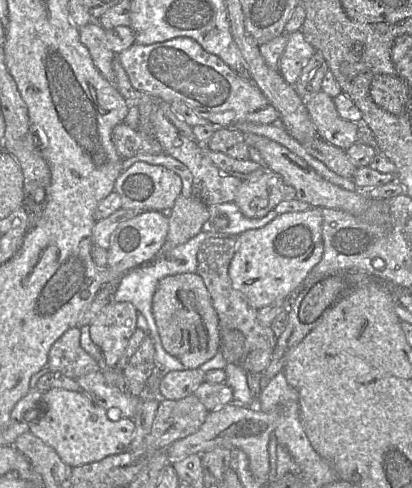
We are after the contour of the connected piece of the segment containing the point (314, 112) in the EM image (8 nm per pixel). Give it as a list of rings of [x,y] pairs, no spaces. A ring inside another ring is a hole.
[[[320,90],[304,99],[319,137],[344,150],[357,142],[358,123],[343,119],[331,96]]]

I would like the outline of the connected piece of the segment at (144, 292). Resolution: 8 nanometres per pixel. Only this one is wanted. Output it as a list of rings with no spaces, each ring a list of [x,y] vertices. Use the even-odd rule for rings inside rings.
[[[227,202],[223,204],[208,206],[210,217],[204,225],[204,229],[198,233],[196,236],[191,238],[184,244],[181,244],[168,252],[160,252],[152,261],[140,265],[126,274],[124,274],[118,284],[115,285],[113,290],[113,301],[115,302],[131,302],[136,307],[138,312],[140,312],[147,320],[150,337],[153,340],[155,346],[155,363],[161,364],[161,369],[164,371],[181,371],[186,369],[185,366],[175,357],[170,355],[162,346],[158,328],[156,325],[155,317],[152,309],[153,295],[157,289],[159,282],[170,275],[183,274],[183,273],[196,273],[197,272],[197,253],[200,245],[208,238],[219,237],[222,234],[218,234],[219,230],[214,229],[228,229],[232,225],[232,220],[230,220],[230,210],[233,210],[233,205],[235,202]],[[219,215],[225,215],[229,219],[229,224],[225,228],[215,227],[213,222],[214,219]]]

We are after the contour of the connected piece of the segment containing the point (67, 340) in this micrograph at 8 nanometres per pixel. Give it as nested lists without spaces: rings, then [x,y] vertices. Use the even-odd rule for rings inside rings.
[[[81,328],[67,330],[51,347],[46,367],[49,371],[77,380],[100,369],[96,360],[81,346]]]

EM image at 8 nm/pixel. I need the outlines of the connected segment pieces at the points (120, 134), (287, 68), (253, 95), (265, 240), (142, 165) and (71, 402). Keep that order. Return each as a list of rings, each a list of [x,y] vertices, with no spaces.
[[[124,122],[113,128],[111,137],[122,160],[140,154],[157,155],[163,152],[161,144],[154,136],[144,136],[137,129],[129,127]]]
[[[302,30],[288,33],[287,44],[279,61],[279,72],[290,85],[295,86],[302,68],[315,51]]]
[[[176,37],[149,45],[134,43],[116,57],[133,88],[169,104],[182,101],[215,127],[232,127],[245,122],[279,124],[278,111],[249,77],[239,75],[192,38]]]
[[[310,207],[306,211],[279,214],[265,226],[247,230],[239,235],[228,274],[232,286],[245,296],[250,306],[259,310],[273,302],[287,301],[311,275],[312,269],[320,262],[324,251],[321,209]]]
[[[138,161],[121,173],[114,191],[121,197],[122,208],[169,213],[182,193],[182,186],[182,179],[173,171],[160,165]]]
[[[50,389],[43,393],[42,403],[36,408],[34,412],[29,411],[30,432],[52,447],[71,468],[125,453],[133,440],[133,419],[119,416],[110,418],[107,410],[95,404],[82,391]]]

